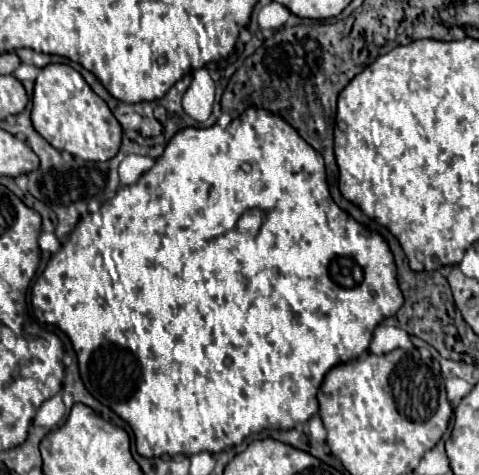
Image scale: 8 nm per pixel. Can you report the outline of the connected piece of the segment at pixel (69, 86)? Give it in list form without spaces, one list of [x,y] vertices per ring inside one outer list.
[[[46,65],[36,83],[32,95],[32,125],[34,129],[58,151],[68,151],[84,161],[108,161],[112,159],[122,141],[122,129],[108,105],[90,89],[84,77],[70,65]]]

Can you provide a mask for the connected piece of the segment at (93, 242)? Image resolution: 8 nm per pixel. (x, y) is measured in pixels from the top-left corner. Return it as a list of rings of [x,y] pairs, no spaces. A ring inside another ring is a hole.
[[[256,107],[246,109],[226,127],[216,123],[208,129],[188,127],[178,131],[150,171],[136,183],[120,187],[118,193],[102,205],[100,213],[91,214],[76,225],[32,287],[32,311],[36,319],[62,329],[70,337],[86,389],[132,427],[136,451],[142,457],[172,457],[178,453],[190,457],[200,451],[220,453],[240,445],[254,431],[292,429],[298,423],[306,423],[318,413],[316,395],[328,371],[366,353],[374,329],[384,319],[394,317],[400,305],[404,305],[404,297],[386,241],[376,231],[356,223],[332,201],[320,153],[282,117]],[[242,163],[248,163],[252,169],[248,173],[242,171]]]

